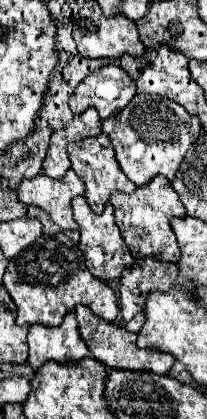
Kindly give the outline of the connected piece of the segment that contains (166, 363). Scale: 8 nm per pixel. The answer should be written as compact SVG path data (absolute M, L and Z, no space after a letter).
M80 306L80 308L74 310L74 314L76 314L76 320L78 320L80 336L86 342L92 358L102 362L106 368L110 368L110 370L132 370L132 372L156 372L158 376L166 376L168 370L172 368L172 364L174 364L172 356L168 356L164 352L148 352L148 350L136 348L136 334L130 334L126 328L122 328L118 324L100 320L100 316L96 316L90 308Z

